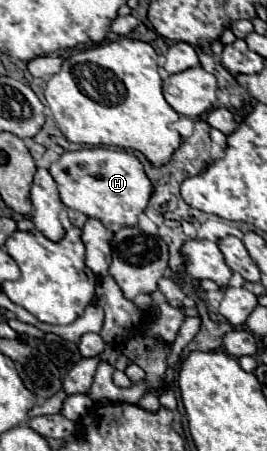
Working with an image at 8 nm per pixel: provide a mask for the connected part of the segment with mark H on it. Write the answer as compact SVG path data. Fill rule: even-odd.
M83 148L77 152L65 152L55 164L51 164L49 172L55 178L61 202L67 208L97 218L105 226L137 224L137 216L145 210L151 196L151 182L143 172L141 162L127 150Z

